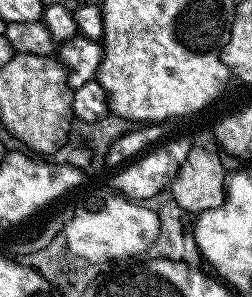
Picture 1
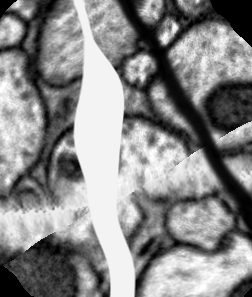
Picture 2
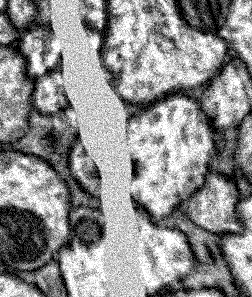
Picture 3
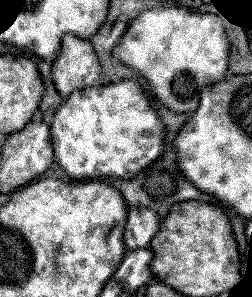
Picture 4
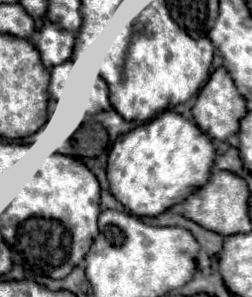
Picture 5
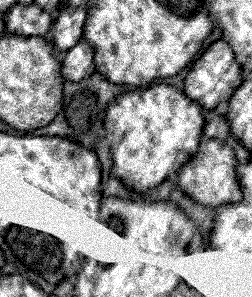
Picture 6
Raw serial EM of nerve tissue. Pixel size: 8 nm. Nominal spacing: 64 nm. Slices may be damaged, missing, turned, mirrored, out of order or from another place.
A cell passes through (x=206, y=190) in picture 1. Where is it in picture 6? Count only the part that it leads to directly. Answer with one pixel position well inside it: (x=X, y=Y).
(x=211, y=179)

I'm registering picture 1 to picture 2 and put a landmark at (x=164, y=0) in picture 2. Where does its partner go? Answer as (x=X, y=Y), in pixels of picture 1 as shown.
(x=60, y=6)

